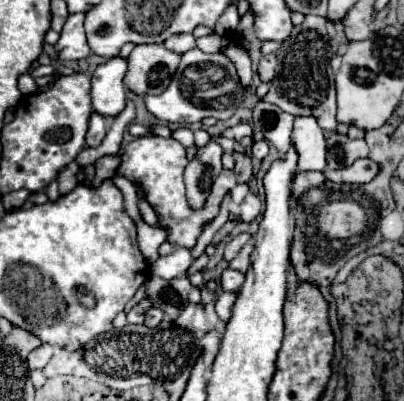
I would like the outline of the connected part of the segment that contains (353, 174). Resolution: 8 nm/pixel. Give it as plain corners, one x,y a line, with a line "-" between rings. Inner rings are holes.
357,159
351,167
345,167
345,169
327,169
325,175
335,181
335,183
369,183
375,175
379,173
379,165
371,159

